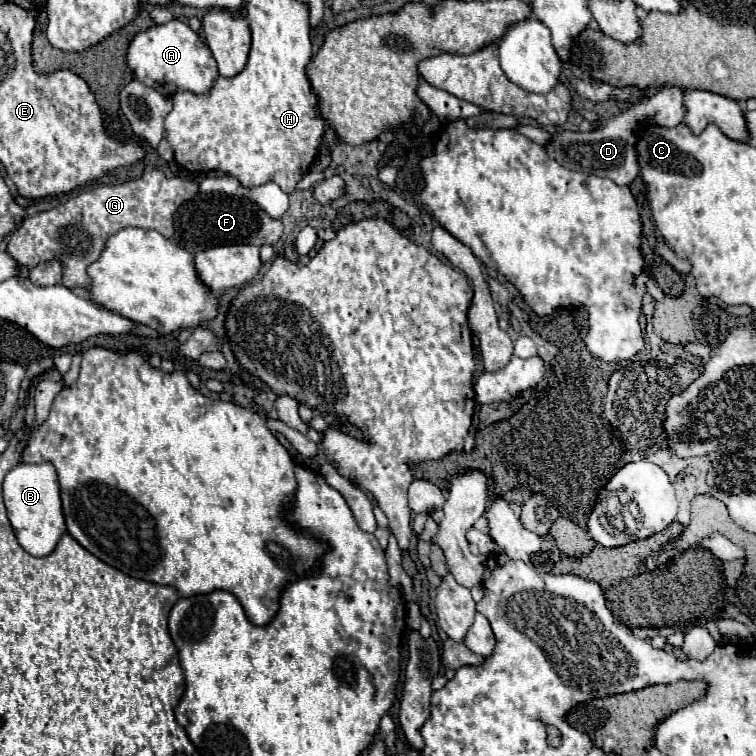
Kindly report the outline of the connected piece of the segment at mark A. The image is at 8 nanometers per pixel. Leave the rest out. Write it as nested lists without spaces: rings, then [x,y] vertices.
[[[173,19],[163,25],[153,25],[147,31],[137,33],[135,39],[129,43],[127,65],[133,71],[135,81],[163,95],[175,95],[179,91],[191,91],[195,95],[203,95],[211,91],[215,79],[219,77],[217,63],[209,47],[189,25],[185,25],[179,19]]]

